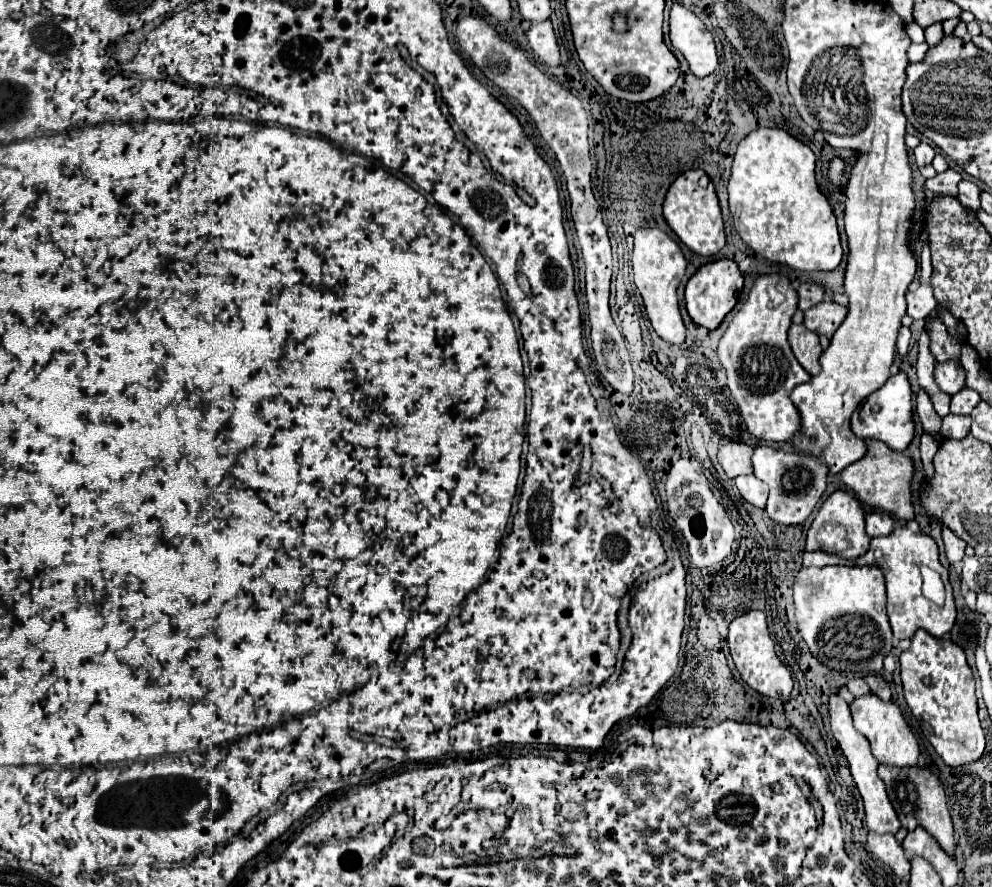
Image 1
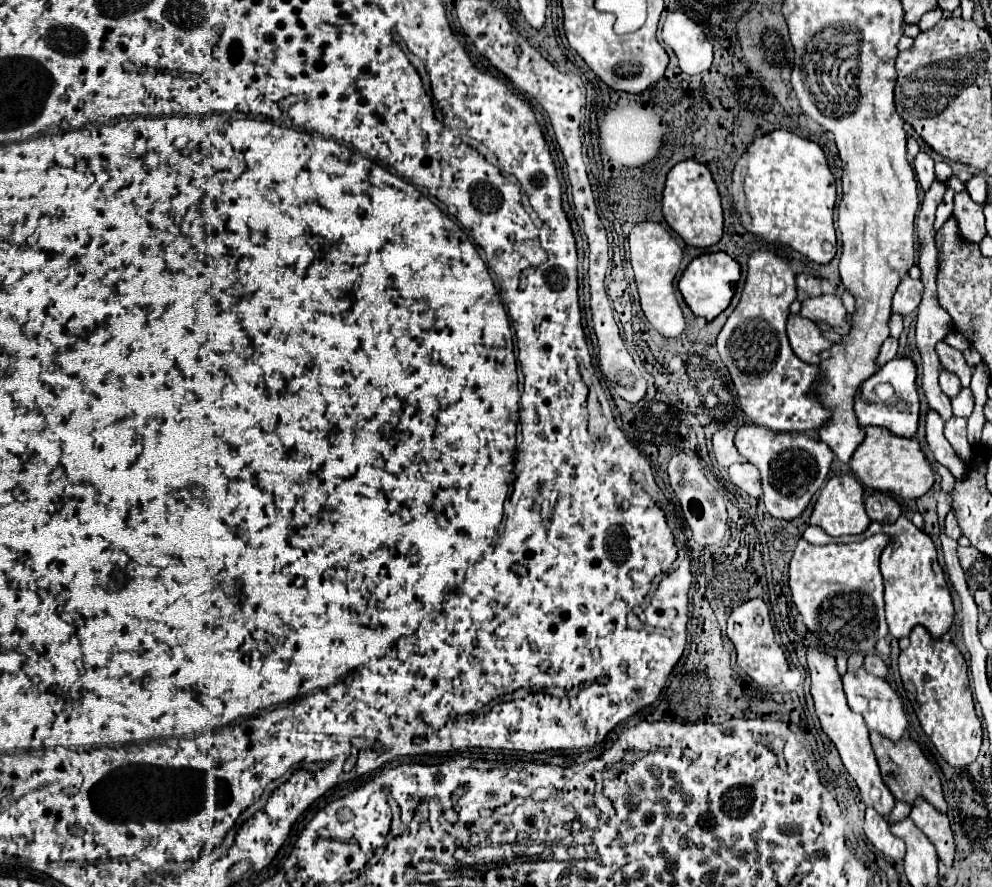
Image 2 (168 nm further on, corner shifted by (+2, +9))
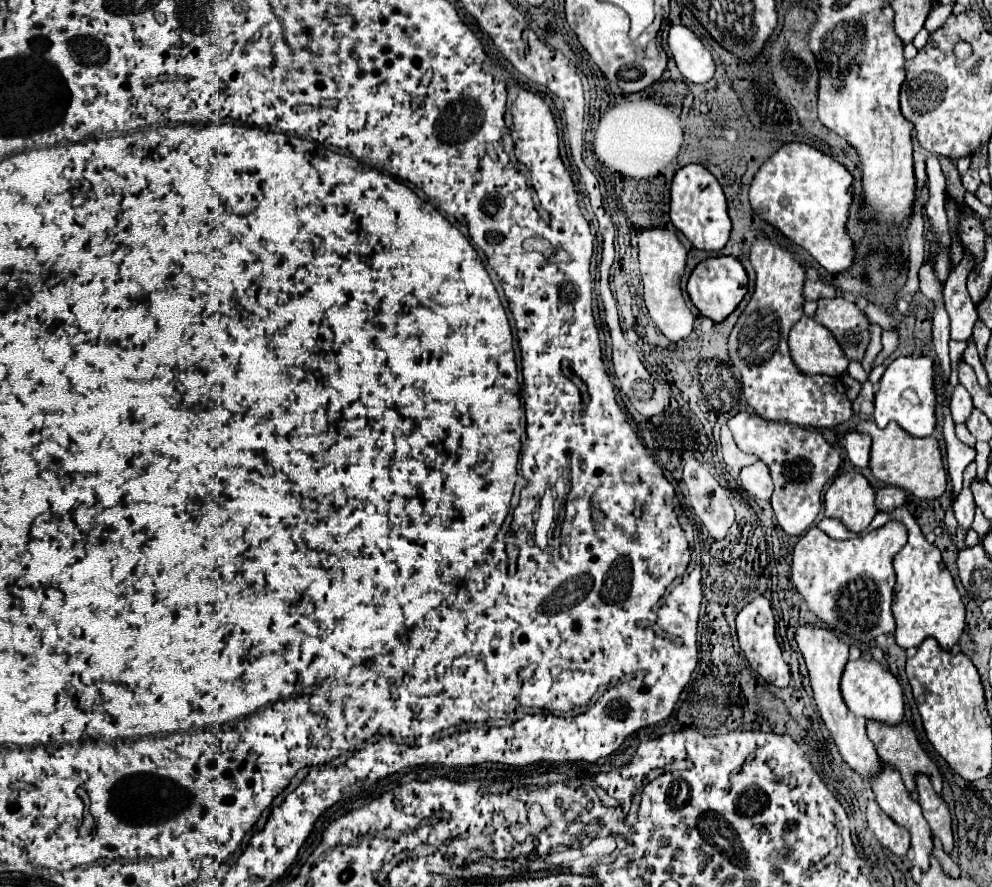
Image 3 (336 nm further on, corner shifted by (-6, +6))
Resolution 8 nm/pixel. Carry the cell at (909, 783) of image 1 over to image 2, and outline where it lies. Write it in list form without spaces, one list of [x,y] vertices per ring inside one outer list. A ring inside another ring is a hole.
[[[870,733],[870,741],[872,741],[872,747],[874,747],[874,753],[876,753],[876,759],[878,759],[878,765],[880,765],[880,773],[882,773],[882,779],[886,783],[886,787],[890,789],[890,793],[896,797],[896,801],[904,801],[908,805],[914,805],[916,797],[924,797],[928,803],[932,803],[940,813],[946,813],[948,807],[946,807],[946,801],[944,801],[944,795],[942,795],[942,783],[940,783],[940,777],[934,769],[934,765],[924,757],[924,753],[920,751],[918,743],[914,741],[888,741],[886,737],[880,737],[878,733]]]

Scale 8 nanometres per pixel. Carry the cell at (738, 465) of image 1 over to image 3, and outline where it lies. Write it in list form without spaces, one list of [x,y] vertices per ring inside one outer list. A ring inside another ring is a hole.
[[[722,426],[722,430],[720,430],[720,444],[722,444],[724,462],[726,462],[728,466],[744,468],[744,466],[756,462],[756,456],[744,454],[744,452],[736,446],[736,442],[734,442],[734,438],[732,438],[732,434],[730,434],[730,430],[728,430],[728,426]]]

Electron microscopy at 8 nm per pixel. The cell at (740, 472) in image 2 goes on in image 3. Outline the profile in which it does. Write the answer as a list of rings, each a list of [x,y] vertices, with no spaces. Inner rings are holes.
[[[760,460],[754,462],[752,466],[744,466],[740,472],[740,480],[742,480],[744,490],[760,500],[768,500],[774,492],[770,470]]]

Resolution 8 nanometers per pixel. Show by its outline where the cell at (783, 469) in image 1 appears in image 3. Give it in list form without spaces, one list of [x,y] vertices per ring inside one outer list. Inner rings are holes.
[[[750,412],[734,414],[728,420],[728,428],[742,452],[754,454],[764,464],[768,464],[776,486],[770,498],[776,522],[790,536],[804,534],[820,512],[822,506],[820,494],[824,484],[834,476],[834,472],[840,466],[840,452],[834,446],[830,446],[816,430],[780,422],[768,422],[762,416]]]

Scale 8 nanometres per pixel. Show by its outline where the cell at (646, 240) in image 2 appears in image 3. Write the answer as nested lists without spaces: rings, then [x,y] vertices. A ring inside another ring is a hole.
[[[650,228],[640,234],[640,276],[642,276],[642,298],[648,308],[650,318],[658,326],[658,330],[672,342],[686,338],[692,332],[694,316],[688,310],[682,290],[680,278],[686,266],[686,248],[678,240],[678,236],[664,228]]]

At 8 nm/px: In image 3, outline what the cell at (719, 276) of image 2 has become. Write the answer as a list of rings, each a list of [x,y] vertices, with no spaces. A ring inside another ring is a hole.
[[[714,256],[714,258],[708,258],[708,260],[700,262],[692,270],[686,290],[690,294],[692,304],[700,310],[702,316],[706,316],[714,322],[722,322],[742,302],[742,298],[746,294],[746,284],[748,284],[746,270],[736,258],[732,258],[732,256]]]

